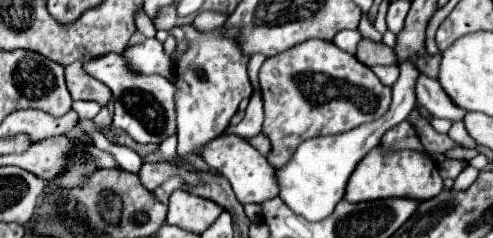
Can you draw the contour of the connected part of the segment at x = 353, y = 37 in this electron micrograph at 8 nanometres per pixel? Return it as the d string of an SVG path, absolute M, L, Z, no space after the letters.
M343 30L339 31L339 33L335 35L333 43L335 43L339 49L343 49L343 51L347 51L347 53L355 55L359 39L361 39L361 33L359 33L358 30Z

